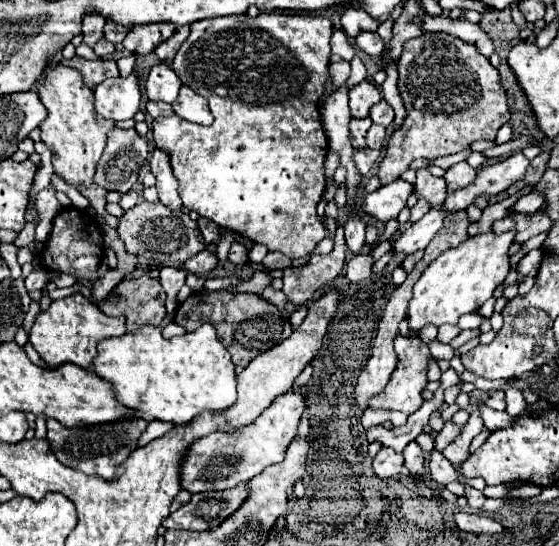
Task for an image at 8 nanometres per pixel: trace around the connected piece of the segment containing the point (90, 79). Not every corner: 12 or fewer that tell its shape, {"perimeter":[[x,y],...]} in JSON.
{"perimeter":[[63,60],[79,70],[89,88],[119,76],[115,60]]}

